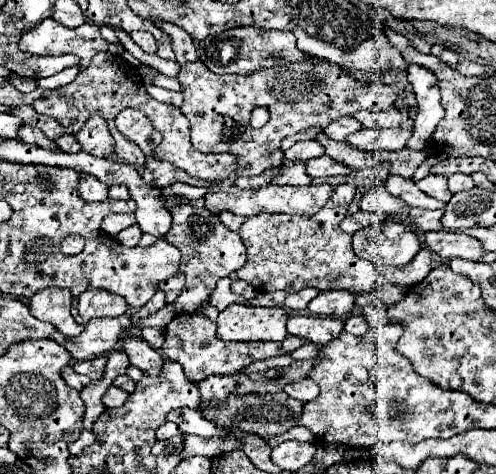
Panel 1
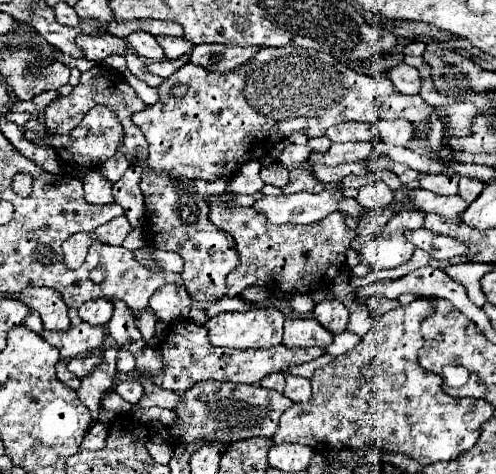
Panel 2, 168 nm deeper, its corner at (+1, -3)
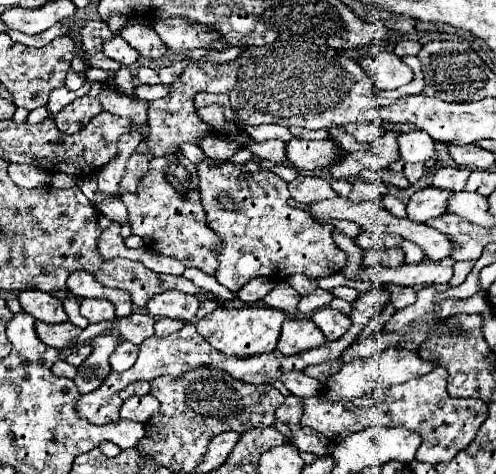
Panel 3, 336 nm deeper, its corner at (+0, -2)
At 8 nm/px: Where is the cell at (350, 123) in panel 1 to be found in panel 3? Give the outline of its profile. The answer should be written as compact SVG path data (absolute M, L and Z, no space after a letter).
M379 121L371 123L349 123L345 125L345 131L351 133L359 143L373 143L377 137L381 137L383 127Z

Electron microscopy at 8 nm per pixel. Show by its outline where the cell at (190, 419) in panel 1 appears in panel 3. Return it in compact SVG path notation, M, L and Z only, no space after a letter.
M153 395L131 397L121 407L121 419L131 419L131 421L137 421L137 423L145 423L159 407L161 407L161 403Z

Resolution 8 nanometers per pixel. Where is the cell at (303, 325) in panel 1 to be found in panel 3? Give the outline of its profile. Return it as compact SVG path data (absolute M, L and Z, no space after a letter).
M285 319L281 329L281 339L277 343L277 349L283 355L295 355L313 347L323 345L327 339L321 333L321 329L311 319Z

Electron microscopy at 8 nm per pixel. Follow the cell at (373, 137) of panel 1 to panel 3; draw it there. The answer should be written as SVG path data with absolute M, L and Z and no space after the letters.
M291 139L287 143L287 159L301 173L313 171L317 167L329 167L341 159L339 145L333 139L327 141L299 141Z

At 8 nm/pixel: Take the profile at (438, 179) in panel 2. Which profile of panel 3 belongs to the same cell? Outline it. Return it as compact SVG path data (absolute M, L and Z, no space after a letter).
M439 169L433 175L433 187L447 191L463 191L469 173L469 169Z

